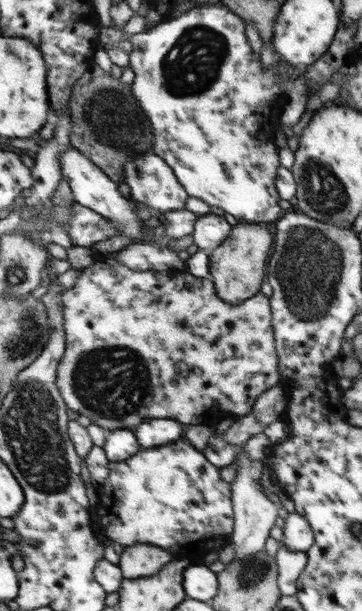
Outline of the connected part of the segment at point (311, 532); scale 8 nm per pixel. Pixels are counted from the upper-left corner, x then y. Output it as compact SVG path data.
M293 513L289 518L282 523L285 531L284 546L291 549L291 551L306 551L316 544L315 530L304 515L300 513Z

